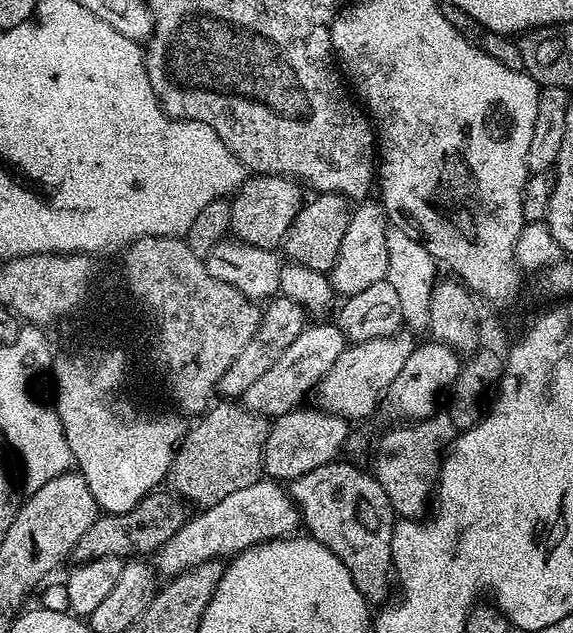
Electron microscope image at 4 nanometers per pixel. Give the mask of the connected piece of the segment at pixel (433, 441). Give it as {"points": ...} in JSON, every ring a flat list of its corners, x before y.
{"points":[[434,413,426,419,393,425,390,431,378,437,371,471,378,488,387,493,398,516,417,519,426,514,435,491,434,484,438,482,441,473,441,460,454,438,451,417,446,413]]}

